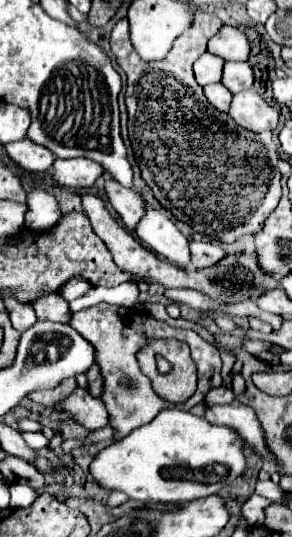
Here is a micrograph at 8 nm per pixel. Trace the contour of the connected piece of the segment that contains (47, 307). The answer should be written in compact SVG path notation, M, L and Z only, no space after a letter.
M48 293L42 295L38 301L32 303L36 317L46 319L46 321L58 321L58 323L68 323L70 321L70 309L68 303L62 299L60 293Z

